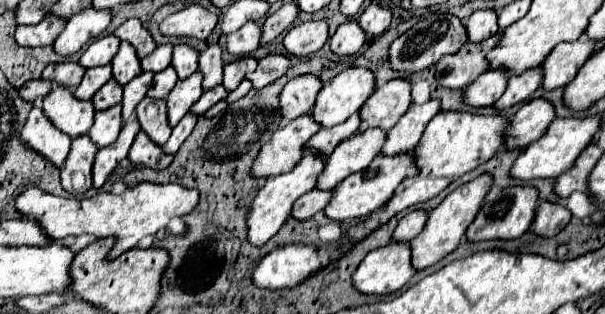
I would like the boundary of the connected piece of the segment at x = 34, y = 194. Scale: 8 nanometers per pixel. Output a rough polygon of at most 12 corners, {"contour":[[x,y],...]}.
{"contour":[[138,182],[122,194],[62,198],[16,206],[52,240],[118,238],[110,258],[200,202],[196,188]]}

